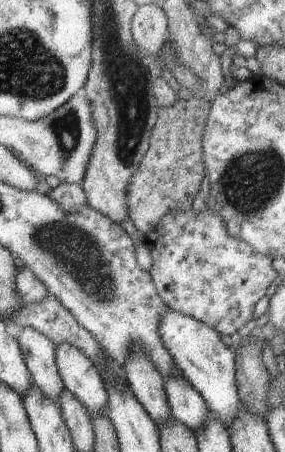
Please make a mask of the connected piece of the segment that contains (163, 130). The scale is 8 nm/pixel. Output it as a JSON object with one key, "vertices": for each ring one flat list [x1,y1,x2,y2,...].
{"vertices":[[195,95,189,100,177,100,171,107,158,108,149,149,126,187,128,217,139,233,146,235,166,213,192,209,205,177,202,139,209,111,210,101]]}

